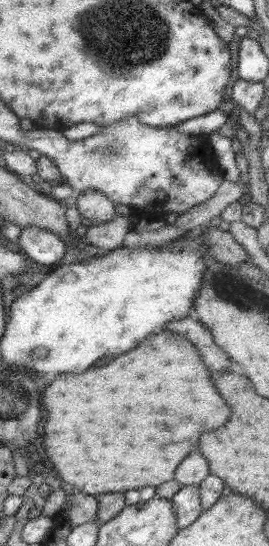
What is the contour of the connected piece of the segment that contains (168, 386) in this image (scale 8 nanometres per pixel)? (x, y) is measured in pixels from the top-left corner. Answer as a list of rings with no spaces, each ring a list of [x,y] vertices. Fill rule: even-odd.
[[[158,330],[153,332],[147,336],[145,336],[145,340],[137,346],[137,348],[133,348],[133,350],[129,350],[129,352],[125,352],[125,354],[121,354],[121,356],[117,356],[115,360],[111,360],[107,366],[101,366],[101,368],[95,368],[95,366],[91,366],[89,370],[85,370],[83,374],[61,374],[61,376],[57,376],[45,390],[43,390],[43,410],[47,410],[47,424],[45,424],[45,436],[43,436],[43,446],[45,446],[45,452],[47,452],[47,456],[49,456],[49,460],[51,460],[51,464],[53,464],[53,468],[57,470],[57,474],[59,474],[59,478],[63,480],[63,482],[67,482],[67,484],[71,484],[71,486],[77,486],[83,494],[91,494],[91,496],[95,496],[95,494],[107,494],[107,492],[127,492],[127,490],[131,490],[131,488],[141,488],[141,486],[159,486],[159,484],[163,484],[163,482],[169,482],[171,478],[173,478],[173,472],[175,472],[175,468],[179,466],[179,462],[191,452],[191,450],[195,450],[197,448],[197,438],[201,436],[201,432],[211,432],[213,428],[219,428],[221,424],[225,424],[225,420],[227,420],[227,416],[229,416],[229,408],[227,408],[227,404],[223,402],[223,398],[215,392],[215,388],[213,388],[213,384],[209,382],[209,374],[207,374],[207,370],[205,370],[205,366],[203,366],[203,362],[201,362],[201,356],[197,354],[197,350],[195,347],[185,337],[175,334],[171,331],[167,330]]]

